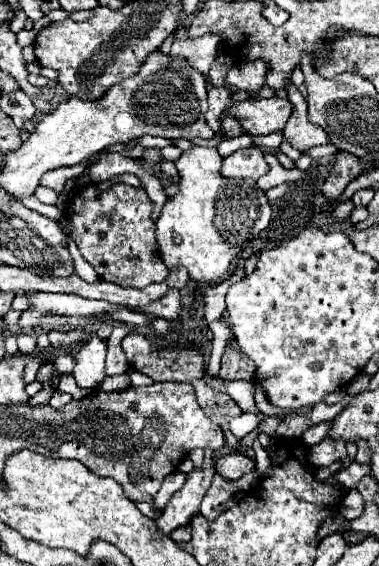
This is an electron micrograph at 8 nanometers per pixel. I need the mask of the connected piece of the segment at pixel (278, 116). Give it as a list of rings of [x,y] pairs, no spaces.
[[[260,99],[260,101],[242,101],[224,113],[232,113],[238,123],[250,133],[250,135],[270,135],[274,131],[284,129],[288,117],[292,115],[294,105],[288,99]]]

